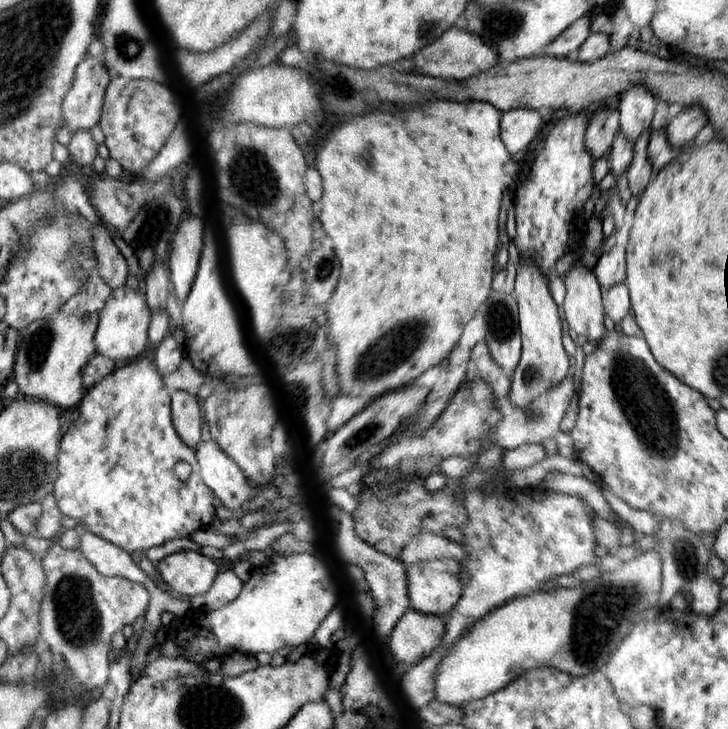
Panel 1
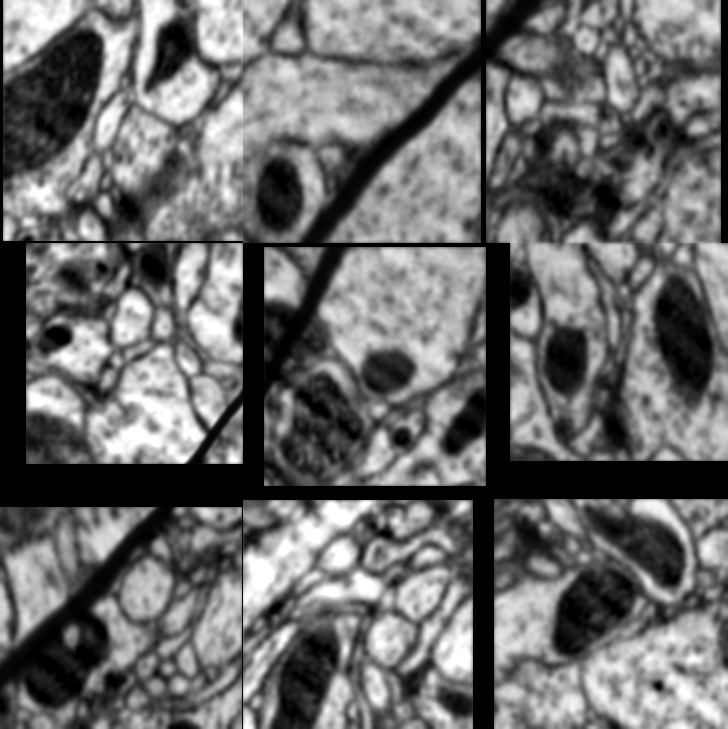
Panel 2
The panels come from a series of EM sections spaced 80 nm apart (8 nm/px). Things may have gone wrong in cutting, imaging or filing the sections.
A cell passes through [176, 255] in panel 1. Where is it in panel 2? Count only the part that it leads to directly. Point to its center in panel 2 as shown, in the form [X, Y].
[192, 263]

